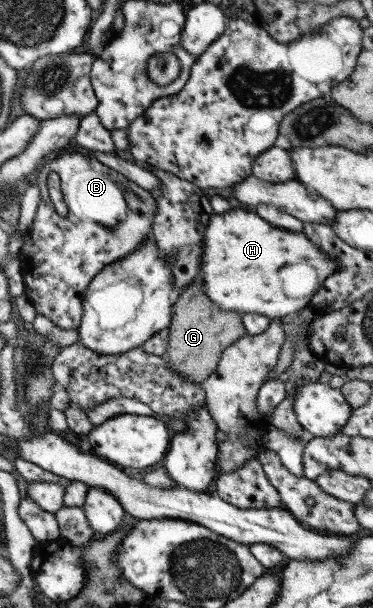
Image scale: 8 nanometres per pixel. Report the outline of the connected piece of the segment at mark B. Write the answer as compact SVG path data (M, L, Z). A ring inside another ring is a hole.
M64 153L44 163L36 175L36 185L40 201L19 253L23 295L33 304L35 315L44 315L60 329L77 329L82 297L90 279L106 265L136 251L146 237L153 237L154 195L96 158L78 153ZM50 171L59 176L62 198L68 208L66 217L56 214L48 198L46 176Z

